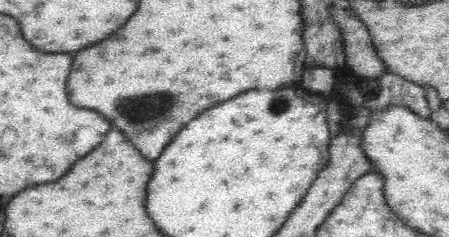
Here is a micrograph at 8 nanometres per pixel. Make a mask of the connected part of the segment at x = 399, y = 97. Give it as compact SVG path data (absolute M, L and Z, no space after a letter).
M383 68L383 75L378 78L380 94L368 101L368 107L374 109L389 109L393 106L404 106L416 115L428 118L431 111L427 104L427 91L418 84L406 81L403 77Z

